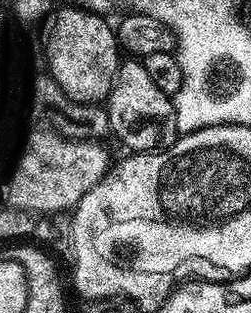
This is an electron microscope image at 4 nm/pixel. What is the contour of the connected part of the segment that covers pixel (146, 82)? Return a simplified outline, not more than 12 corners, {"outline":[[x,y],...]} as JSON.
{"outline":[[124,60],[106,103],[110,131],[132,152],[175,144],[172,99]]}

